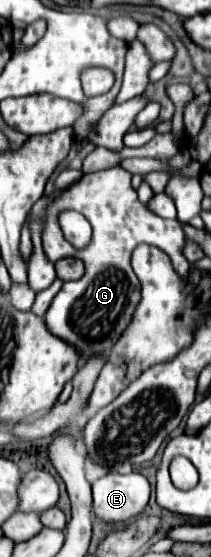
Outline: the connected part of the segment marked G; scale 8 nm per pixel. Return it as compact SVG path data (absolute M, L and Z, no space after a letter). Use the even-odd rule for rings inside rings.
M121 165L83 175L49 207L42 235L45 255L53 263L58 261L58 257L79 257L85 263L85 275L79 281L63 283L45 315L45 323L55 337L75 347L81 359L109 355L111 347L115 347L123 331L131 325L135 307L141 299L141 283L131 269L131 253L139 243L149 243L163 249L185 283L183 293L189 295L193 291L193 283L189 281L191 263L183 255L185 233L181 223L161 219L141 205L137 191L131 187L131 173ZM61 211L79 211L87 217L93 227L93 239L87 247L75 249L65 241L65 235L57 223Z

